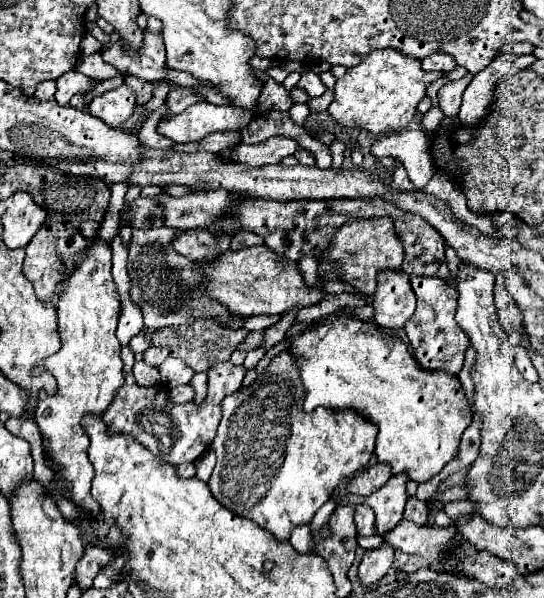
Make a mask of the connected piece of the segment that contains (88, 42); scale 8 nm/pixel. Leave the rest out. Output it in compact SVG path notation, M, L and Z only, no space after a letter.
M86 32L81 41L81 55L93 55L99 51L101 51L101 43L90 32Z

